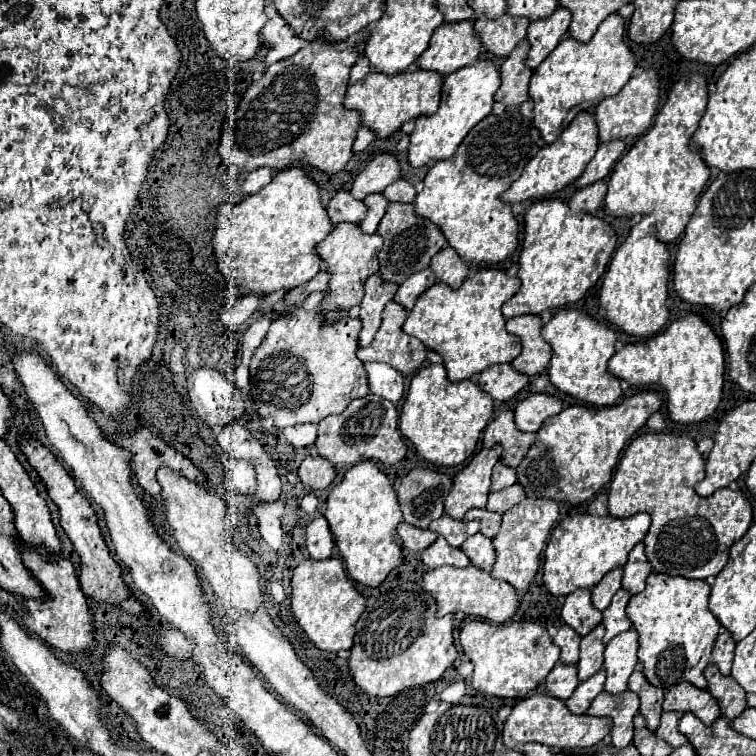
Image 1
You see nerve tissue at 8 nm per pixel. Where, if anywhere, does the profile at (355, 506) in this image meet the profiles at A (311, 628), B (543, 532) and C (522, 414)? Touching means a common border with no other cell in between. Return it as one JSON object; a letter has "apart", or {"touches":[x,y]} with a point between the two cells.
{"A":{"touches":[344,567]},"B":"apart","C":"apart"}

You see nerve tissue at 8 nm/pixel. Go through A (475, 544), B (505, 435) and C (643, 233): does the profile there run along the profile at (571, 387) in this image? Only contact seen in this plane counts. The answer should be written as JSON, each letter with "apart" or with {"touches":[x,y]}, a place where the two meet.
{"A":"apart","B":"apart","C":{"touches":[609,322]}}

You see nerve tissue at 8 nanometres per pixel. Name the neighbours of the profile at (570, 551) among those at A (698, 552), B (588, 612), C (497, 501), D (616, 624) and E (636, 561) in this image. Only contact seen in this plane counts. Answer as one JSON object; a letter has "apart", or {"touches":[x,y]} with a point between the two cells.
{"A":{"touches":[632,515]},"B":{"touches":[578,589]},"C":"apart","D":"apart","E":{"touches":[631,550]}}

